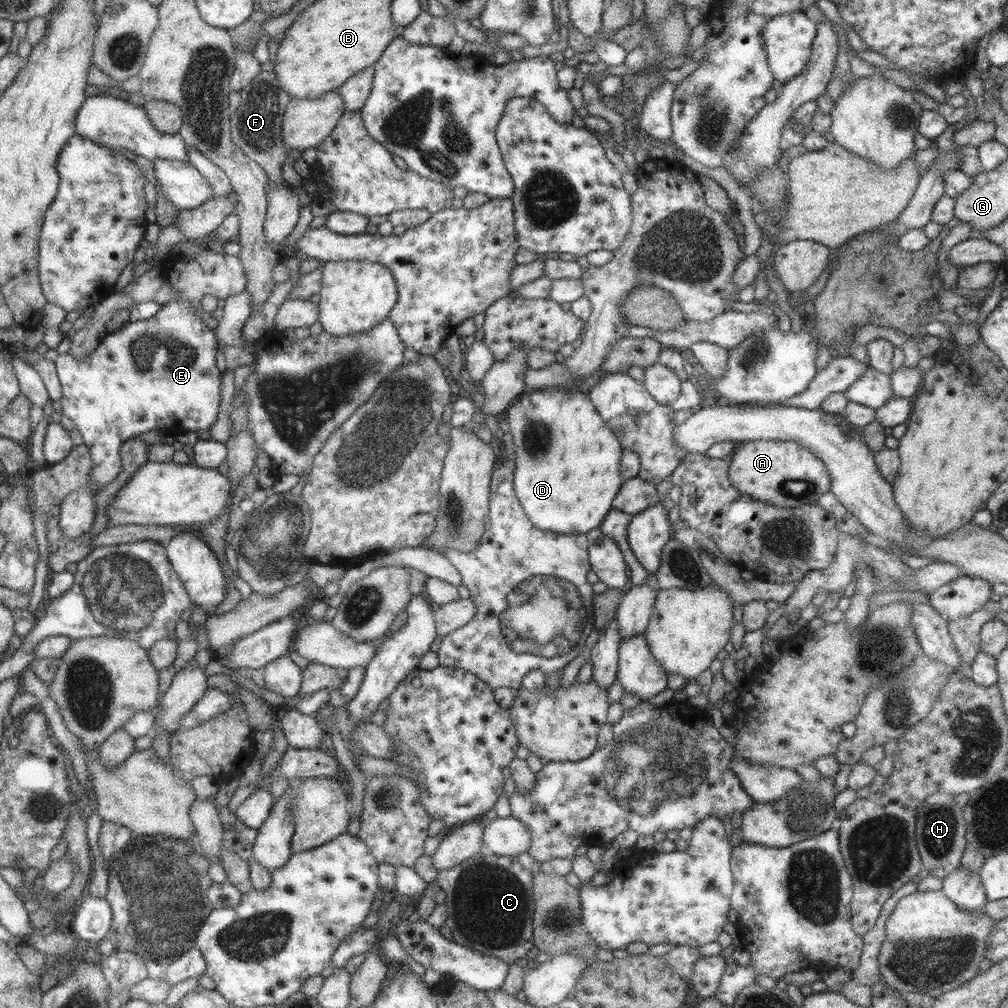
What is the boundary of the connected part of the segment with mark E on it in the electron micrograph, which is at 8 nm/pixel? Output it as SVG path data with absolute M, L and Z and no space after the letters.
M210 249L186 258L173 258L173 266L163 275L170 284L170 288L178 294L176 299L161 302L157 312L146 320L136 321L134 324L123 324L121 330L106 334L97 343L97 348L89 354L89 358L75 360L69 354L58 354L55 358L55 371L61 384L62 414L73 421L74 428L80 432L82 443L88 448L91 460L90 480L88 486L70 492L59 508L58 525L67 538L75 538L92 525L95 505L92 494L121 470L119 449L122 442L137 437L141 432L158 428L164 430L177 426L183 430L196 433L198 430L208 430L213 424L219 400L221 398L221 374L215 366L217 342L213 330L209 330L196 309L200 306L203 296L215 296L226 299L233 293L244 290L245 279L243 267L238 255L220 254Z

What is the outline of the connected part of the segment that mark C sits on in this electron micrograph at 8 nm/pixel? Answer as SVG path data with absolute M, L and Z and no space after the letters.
M473 856L449 870L437 871L436 884L445 892L444 905L447 916L445 926L449 928L456 944L465 948L471 948L484 956L491 956L506 962L517 962L533 946L532 938L532 874L525 870L516 857L497 856Z

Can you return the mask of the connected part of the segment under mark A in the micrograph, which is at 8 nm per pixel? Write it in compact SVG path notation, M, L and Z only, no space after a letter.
M754 440L733 443L728 480L731 486L755 500L778 507L815 503L830 488L825 465L804 446L792 440Z

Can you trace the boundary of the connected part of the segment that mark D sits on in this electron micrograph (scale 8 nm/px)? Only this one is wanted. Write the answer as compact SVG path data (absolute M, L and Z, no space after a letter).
M556 385L527 389L503 412L514 446L513 488L527 518L541 530L559 534L586 534L597 528L612 509L612 500L624 481L620 476L622 446L593 408L586 388Z

